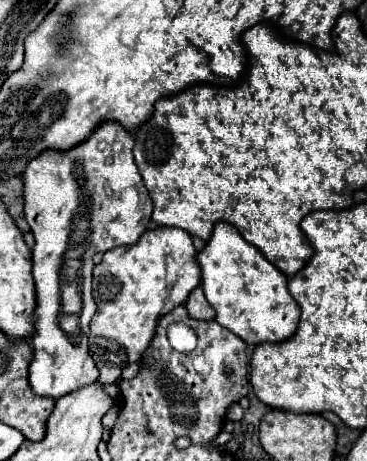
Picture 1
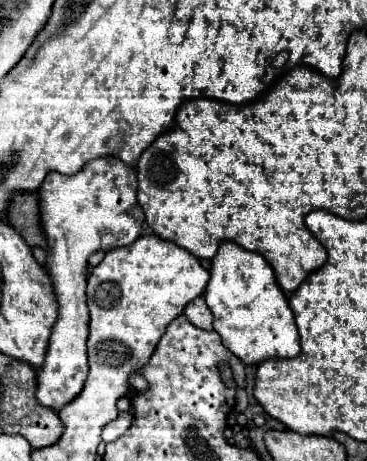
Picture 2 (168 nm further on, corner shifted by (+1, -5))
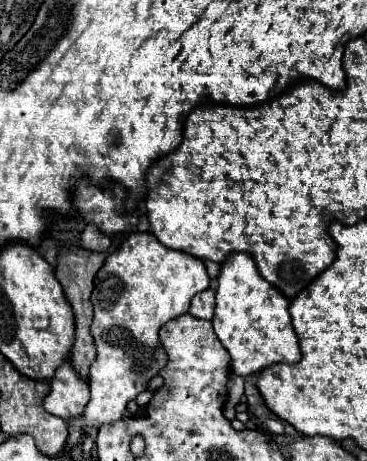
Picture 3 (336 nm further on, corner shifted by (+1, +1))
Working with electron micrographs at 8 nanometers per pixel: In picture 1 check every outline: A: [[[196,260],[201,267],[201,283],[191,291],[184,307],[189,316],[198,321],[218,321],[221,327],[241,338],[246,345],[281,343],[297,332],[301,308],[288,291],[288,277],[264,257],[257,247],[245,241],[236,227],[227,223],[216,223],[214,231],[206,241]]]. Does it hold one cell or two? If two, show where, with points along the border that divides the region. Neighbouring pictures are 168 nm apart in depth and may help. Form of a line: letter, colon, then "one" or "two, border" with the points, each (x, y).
A: two, border (200, 285), (204, 297), (214, 311), (214, 320)

